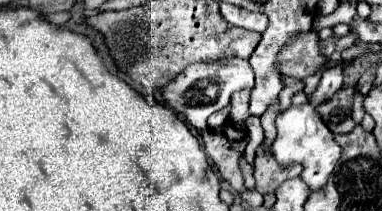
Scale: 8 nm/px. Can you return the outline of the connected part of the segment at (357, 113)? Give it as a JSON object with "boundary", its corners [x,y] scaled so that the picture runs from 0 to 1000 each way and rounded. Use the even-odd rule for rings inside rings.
{"boundary":[[[932,398],[932,445],[927,445],[927,493],[921,493],[921,559],[937,588],[953,550],[953,512],[948,512],[948,445],[942,445],[942,398]]]}

